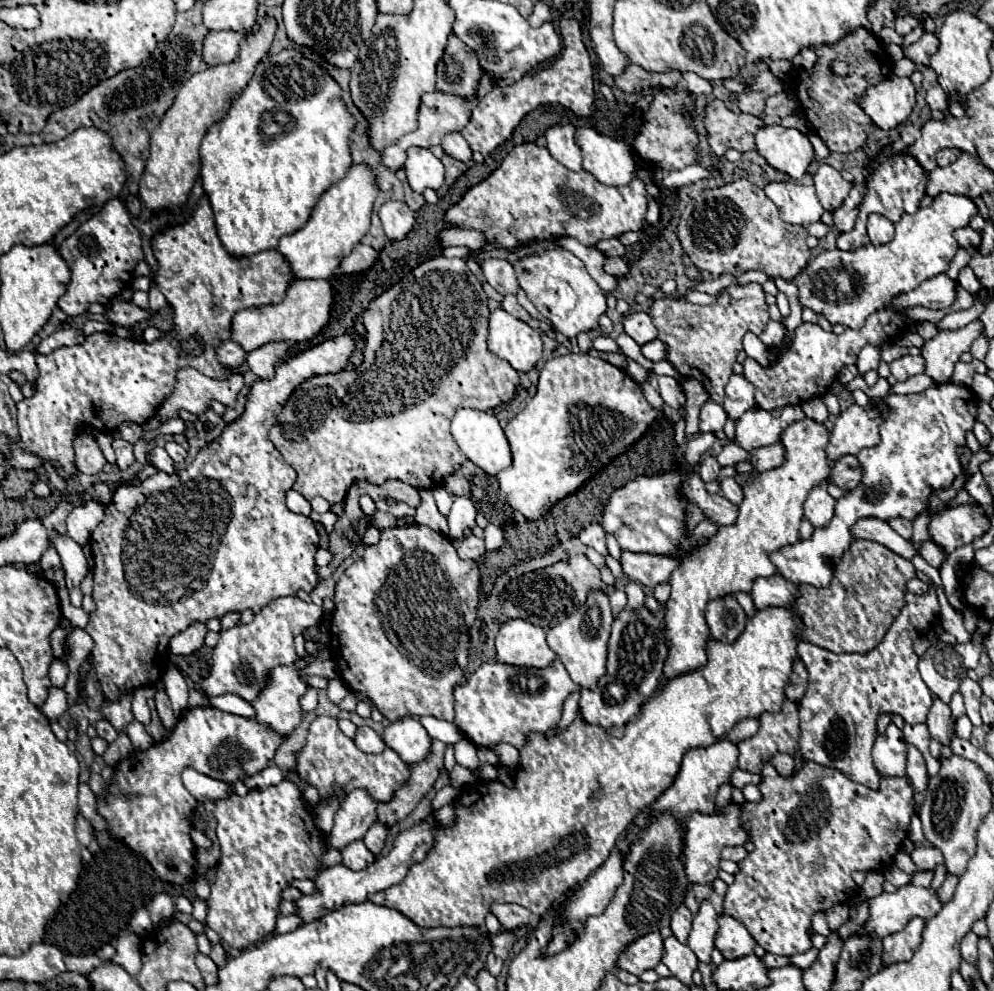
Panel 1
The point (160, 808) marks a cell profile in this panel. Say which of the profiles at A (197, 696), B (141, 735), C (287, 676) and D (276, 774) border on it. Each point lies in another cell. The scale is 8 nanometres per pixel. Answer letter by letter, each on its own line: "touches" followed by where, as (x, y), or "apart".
A: touches (199, 706)
B: touches (143, 749)
C: touches (270, 728)
D: touches (257, 772)

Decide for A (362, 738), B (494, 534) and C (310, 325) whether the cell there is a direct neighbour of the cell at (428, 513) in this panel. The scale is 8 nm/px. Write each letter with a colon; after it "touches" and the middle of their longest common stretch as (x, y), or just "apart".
A: apart
B: apart
C: apart

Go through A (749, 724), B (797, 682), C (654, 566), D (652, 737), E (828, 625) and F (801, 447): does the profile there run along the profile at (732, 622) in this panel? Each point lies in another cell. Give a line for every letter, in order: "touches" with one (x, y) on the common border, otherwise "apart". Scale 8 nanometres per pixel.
A: apart
B: apart
C: apart
D: touches (735, 640)
E: apart
F: touches (707, 606)

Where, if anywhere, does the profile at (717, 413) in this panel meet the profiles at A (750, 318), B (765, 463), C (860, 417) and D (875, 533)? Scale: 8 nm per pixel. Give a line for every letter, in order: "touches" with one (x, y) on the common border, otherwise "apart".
A: touches (715, 402)
B: apart
C: apart
D: apart

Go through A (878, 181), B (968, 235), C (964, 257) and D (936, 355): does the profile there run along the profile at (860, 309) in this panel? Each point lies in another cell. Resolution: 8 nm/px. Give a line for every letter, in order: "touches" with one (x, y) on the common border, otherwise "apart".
A: touches (907, 214)
B: touches (954, 235)
C: touches (951, 259)
D: apart

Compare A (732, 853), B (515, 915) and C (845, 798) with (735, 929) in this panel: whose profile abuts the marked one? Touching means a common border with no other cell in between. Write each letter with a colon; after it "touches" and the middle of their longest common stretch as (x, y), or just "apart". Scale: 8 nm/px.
A: apart
B: apart
C: touches (742, 924)

